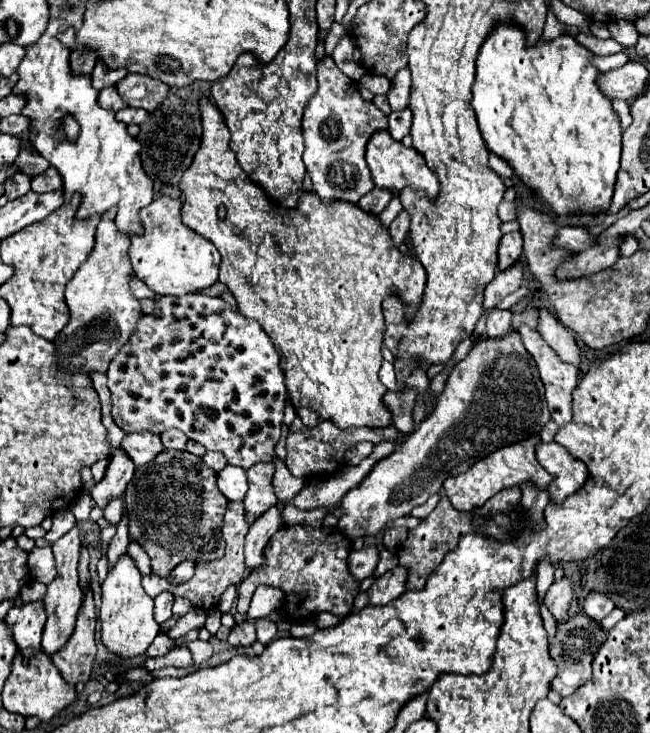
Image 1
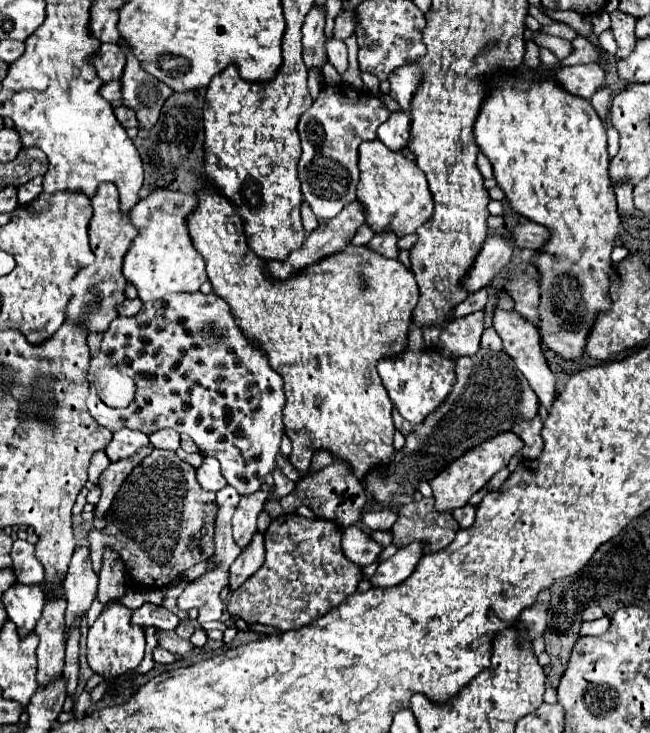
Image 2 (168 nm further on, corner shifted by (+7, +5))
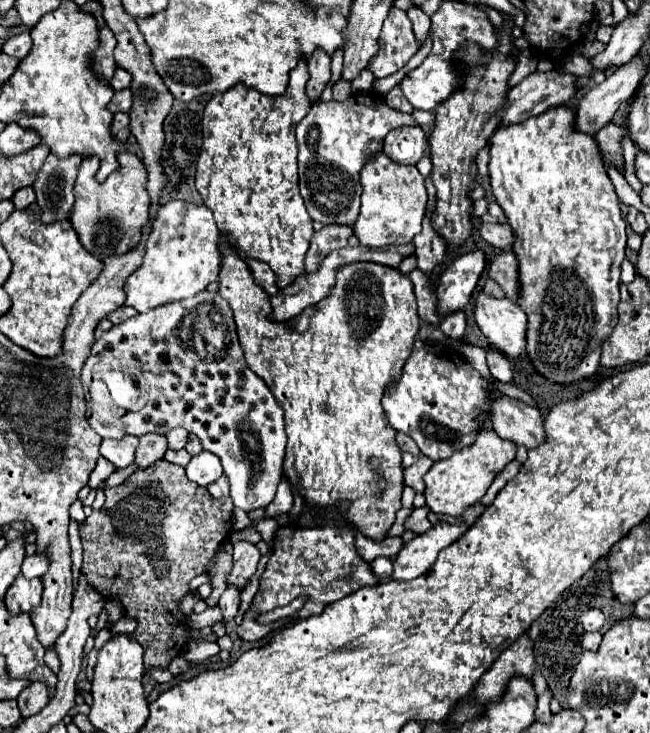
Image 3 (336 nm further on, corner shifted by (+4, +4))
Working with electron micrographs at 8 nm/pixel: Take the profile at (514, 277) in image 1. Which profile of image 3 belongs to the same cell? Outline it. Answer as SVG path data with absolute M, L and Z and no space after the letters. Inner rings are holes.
M455 311L447 317L441 319L441 331L451 337L451 339L461 339L463 331L465 331L465 313L463 311Z

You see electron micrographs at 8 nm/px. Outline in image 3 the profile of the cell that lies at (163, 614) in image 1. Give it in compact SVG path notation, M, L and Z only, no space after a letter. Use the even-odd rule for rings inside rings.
M121 617L119 621L115 621L115 623L109 627L109 631L111 631L111 635L115 635L115 633L127 633L127 635L131 635L131 633L135 631L135 623L137 623L137 621L133 621L133 619L129 619L129 617Z

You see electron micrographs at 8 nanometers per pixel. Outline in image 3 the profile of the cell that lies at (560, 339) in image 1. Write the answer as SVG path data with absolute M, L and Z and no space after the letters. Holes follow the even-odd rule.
M503 249L503 253L495 255L491 261L489 261L489 267L487 267L487 273L493 281L497 281L505 295L513 301L517 301L517 295L519 295L519 271L517 271L517 259L513 255L511 249Z

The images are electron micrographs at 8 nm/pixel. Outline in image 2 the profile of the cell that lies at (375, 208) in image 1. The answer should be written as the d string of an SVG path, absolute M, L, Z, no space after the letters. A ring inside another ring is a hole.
M354 200L352 204L346 204L346 206L340 210L338 216L334 216L334 218L328 220L328 222L324 222L324 226L318 226L318 228L306 238L306 242L302 244L302 248L294 250L286 260L270 260L270 264L268 264L270 274L272 274L274 278L278 278L278 280L284 280L284 278L288 278L292 272L302 270L302 268L306 268L306 266L318 262L322 256L330 256L330 254L340 252L340 250L352 240L352 236L356 234L356 228L364 222L364 212L362 212L362 210L364 210L364 208L360 208L360 202L358 202L358 200Z

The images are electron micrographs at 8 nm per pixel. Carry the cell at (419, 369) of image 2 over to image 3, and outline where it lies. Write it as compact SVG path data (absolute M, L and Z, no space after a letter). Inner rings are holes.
M417 339L411 357L403 365L401 379L387 389L383 407L393 429L409 435L423 455L441 461L475 443L477 433L483 429L477 417L487 411L487 385L467 361L455 363L449 347Z

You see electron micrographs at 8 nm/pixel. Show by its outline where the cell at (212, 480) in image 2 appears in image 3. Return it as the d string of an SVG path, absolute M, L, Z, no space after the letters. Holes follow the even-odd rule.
M201 451L199 455L191 457L191 461L187 463L185 471L187 471L187 477L189 477L191 481L195 481L197 485L207 487L207 485L213 483L217 477L221 477L223 467L221 467L219 457L215 457L213 453Z

